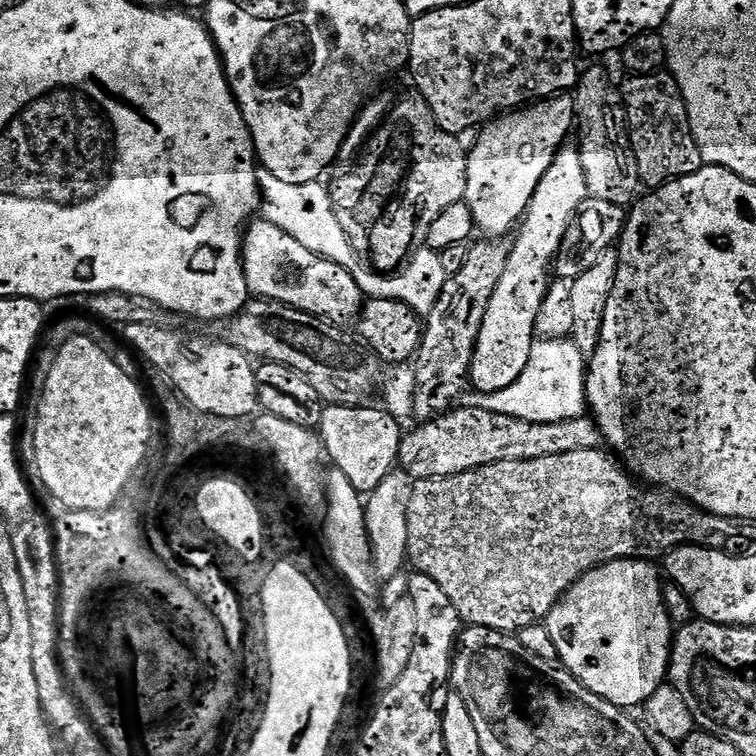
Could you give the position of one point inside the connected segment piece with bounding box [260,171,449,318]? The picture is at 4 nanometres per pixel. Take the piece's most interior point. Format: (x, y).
(306, 212)

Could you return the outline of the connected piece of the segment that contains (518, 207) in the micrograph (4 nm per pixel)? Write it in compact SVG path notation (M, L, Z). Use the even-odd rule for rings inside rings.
M571 95L552 96L549 100L537 100L525 107L505 112L495 120L483 125L476 145L468 152L468 173L466 174L466 194L464 200L474 214L477 229L488 238L500 238L508 231L515 229L523 221L530 202L534 198L534 190L538 190L538 182L542 182L542 174L550 170L554 158L565 147L568 135L573 135L574 125L578 120L576 101Z

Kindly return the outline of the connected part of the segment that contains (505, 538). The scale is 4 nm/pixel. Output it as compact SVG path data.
M569 447L562 454L550 454L550 458L494 462L446 478L415 481L412 485L412 501L408 503L408 560L411 567L415 571L434 578L434 582L438 582L438 586L442 586L442 590L446 590L446 598L450 598L450 602L454 602L454 610L458 610L460 619L465 625L516 634L526 626L547 621L550 610L579 582L581 576L586 575L591 568L596 568L600 564L633 558L655 561L656 556L667 557L673 550L685 546L709 548L719 552L733 551L735 547L728 541L730 521L725 516L710 514L699 508L697 504L673 496L667 490L661 490L655 486L641 486L629 475L621 461L620 465L618 461L611 460L607 456L607 454L609 455L607 451L604 452L599 452L596 448Z

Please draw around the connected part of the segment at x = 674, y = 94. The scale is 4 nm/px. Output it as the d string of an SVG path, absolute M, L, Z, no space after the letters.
M667 70L651 72L648 76L627 77L628 81L622 84L624 108L628 112L628 136L632 140L632 149L638 162L638 174L641 185L649 189L659 188L669 184L671 180L680 180L698 171L702 166L698 142L694 142L694 134L690 130L690 118L686 110L686 102L682 98L682 90L678 82Z

